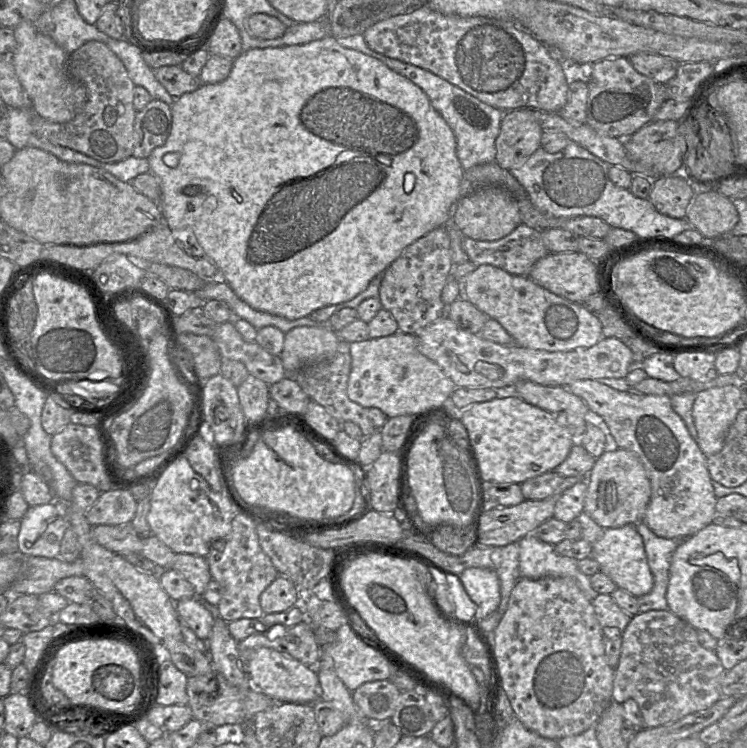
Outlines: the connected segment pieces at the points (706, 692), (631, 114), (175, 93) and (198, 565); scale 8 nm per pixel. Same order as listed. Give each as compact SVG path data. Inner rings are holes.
M670 610L638 613L623 634L619 662L614 669L612 699L621 704L634 699L640 707L644 728L658 727L707 709L721 699L721 678L725 671L716 652L699 644L697 630Z
M626 56L594 63L588 88L585 123L601 135L621 140L629 138L650 123L667 100L665 84L657 83L636 71Z
M181 65L162 66L153 69L153 72L156 79L173 98L194 92L203 84L199 75L187 73Z
M176 554L171 568L177 570L193 585L196 596L202 596L212 579L206 557L193 554Z

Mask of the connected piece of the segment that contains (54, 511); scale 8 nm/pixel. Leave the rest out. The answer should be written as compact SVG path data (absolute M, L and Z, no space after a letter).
M58 501L30 506L20 522L20 553L45 558L56 558L59 555L68 521L66 511Z

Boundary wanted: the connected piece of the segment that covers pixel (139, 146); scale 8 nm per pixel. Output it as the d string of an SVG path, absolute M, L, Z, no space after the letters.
M152 99L135 115L135 158L148 158L152 151L164 145L172 126L171 106Z

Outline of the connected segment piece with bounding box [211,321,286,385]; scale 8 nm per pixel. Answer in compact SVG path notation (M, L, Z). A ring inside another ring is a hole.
M233 321L217 325L211 338L222 358L242 362L249 374L268 385L286 376L280 356L267 352L256 341L244 339L236 330Z

